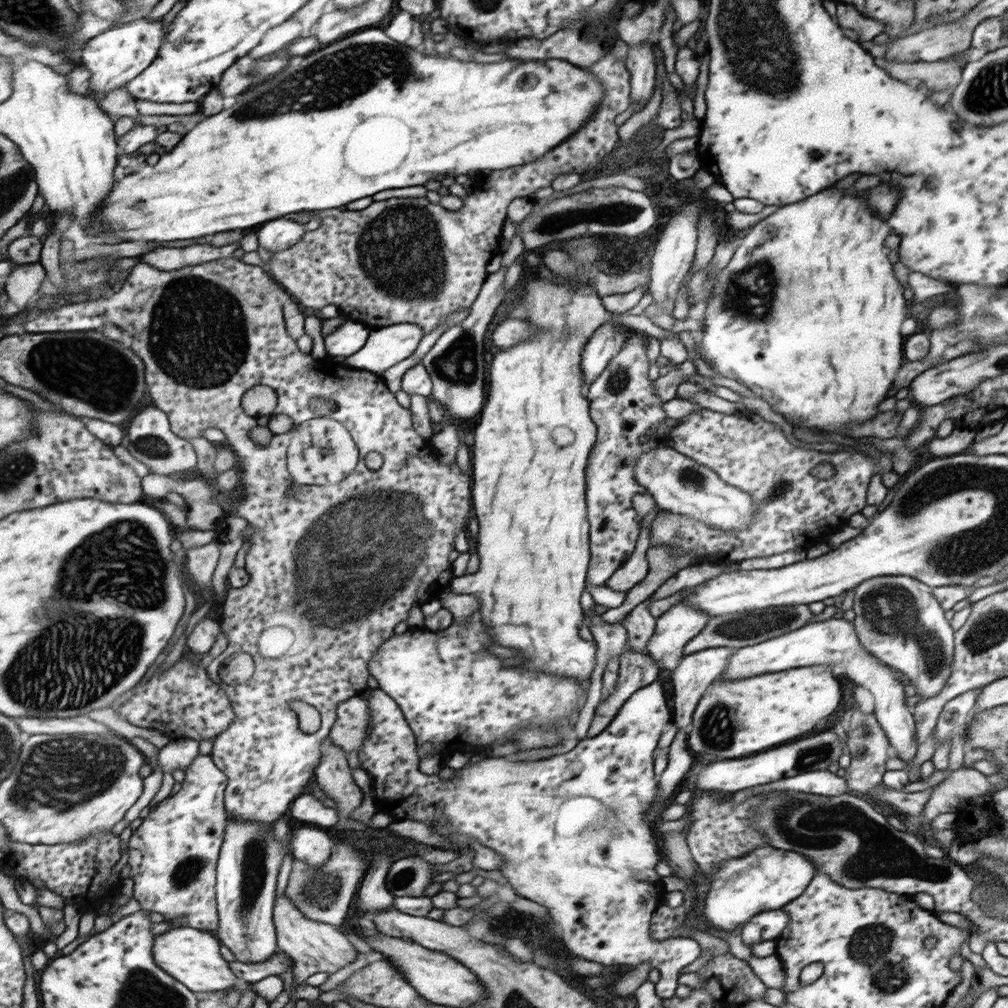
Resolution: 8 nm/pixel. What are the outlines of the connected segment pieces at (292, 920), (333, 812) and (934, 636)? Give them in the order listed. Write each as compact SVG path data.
M286 893L279 896L275 902L275 928L278 932L278 948L293 958L295 962L293 972L293 986L304 984L305 980L317 972L335 974L341 968L349 966L357 960L362 950L351 936L343 934L335 925L311 920L303 914L300 908L293 904L293 900Z
M305 790L303 796L295 799L291 816L299 821L306 821L309 825L329 830L333 829L339 820L337 809L328 802L325 806L325 801L315 798L309 790Z
M879 576L860 583L851 592L852 609L855 613L852 622L859 645L881 663L907 676L910 684L915 687L919 700L935 696L949 678L953 662L954 632L949 621L945 620L944 611L933 597L931 588L907 576Z

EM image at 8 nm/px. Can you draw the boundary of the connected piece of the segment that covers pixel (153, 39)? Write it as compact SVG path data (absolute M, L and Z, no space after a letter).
M149 18L133 20L113 26L87 42L82 53L82 64L91 72L89 92L106 95L107 92L127 87L131 80L138 78L141 72L153 64L169 32L163 29L161 22L151 22Z

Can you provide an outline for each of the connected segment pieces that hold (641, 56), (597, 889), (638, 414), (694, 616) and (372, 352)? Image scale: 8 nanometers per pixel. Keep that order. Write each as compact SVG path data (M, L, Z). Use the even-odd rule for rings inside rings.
M651 43L627 45L624 66L630 74L630 101L637 108L644 108L655 88L655 56Z
M659 679L653 680L651 684L638 688L625 699L621 708L619 708L618 714L614 717L614 720L607 724L607 728L602 730L597 736L593 738L581 739L573 749L563 754L553 755L545 759L538 759L535 761L513 761L507 757L488 757L477 761L477 764L467 763L461 767L461 770L455 770L455 776L449 780L441 779L439 776L427 776L427 774L421 774L417 770L417 751L415 751L415 742L413 732L409 722L402 716L401 710L398 708L397 702L387 693L379 690L374 686L374 691L371 692L369 698L367 698L366 706L367 711L370 713L371 730L367 733L367 739L363 739L363 746L359 747L358 761L360 768L363 769L369 780L371 780L371 795L373 802L373 809L379 813L386 813L395 820L419 820L419 822L425 822L427 826L432 827L432 830L446 836L447 840L451 841L451 844L457 844L457 846L463 846L471 844L469 840L477 840L481 846L486 846L489 850L494 851L501 859L503 863L499 866L499 872L501 876L505 878L507 884L512 886L513 890L519 894L521 898L536 902L539 906L547 908L549 916L554 924L559 926L559 939L563 942L563 947L567 948L568 953L571 956L583 958L583 960L591 960L591 962L598 962L602 964L606 969L612 964L630 964L637 965L637 962L648 962L650 968L655 968L659 972L659 980L653 984L654 993L660 999L666 999L673 996L673 991L678 985L677 978L679 978L679 970L687 964L695 960L700 960L704 965L703 950L699 946L699 943L695 940L685 937L671 937L669 939L653 940L649 936L649 923L653 910L657 906L657 900L661 900L663 892L661 892L661 884L659 884L659 876L655 874L653 866L657 862L661 862L661 854L659 854L659 840L655 838L653 834L653 820L657 818L657 814L661 812L667 806L667 800L671 798L671 794L667 795L667 798L663 798L659 802L659 808L655 812L649 814L649 818L641 818L641 814L645 810L649 810L653 806L653 800L657 796L657 784L653 780L653 751L655 750L655 744L659 742L659 734L663 730L663 724L669 720L669 710L667 710L667 704L665 704L665 698L663 698L663 690L659 686ZM437 818L445 820L447 822L447 828L453 830L453 833L449 835L448 829L443 827L435 827L432 822L435 822Z
M630 331L619 352L587 387L589 418L596 426L595 442L585 466L584 492L591 552L585 584L591 588L603 586L634 551L642 519L633 510L632 496L647 493L646 488L635 481L635 461L643 451L667 442L666 435L659 438L655 434L657 424L665 418L661 410L664 402L657 394L651 394L645 343L648 343L646 337Z
M675 604L655 619L653 635L646 643L644 652L657 663L663 656L682 656L685 644L705 626L711 617L692 607Z
M391 324L370 330L361 350L345 358L343 365L382 376L389 366L403 360L403 344L417 344L422 336L417 324Z

